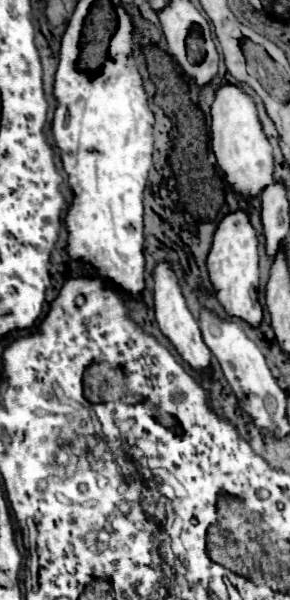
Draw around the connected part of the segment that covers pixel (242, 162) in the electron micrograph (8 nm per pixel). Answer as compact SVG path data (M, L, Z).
M224 85L218 89L214 105L212 105L212 151L216 155L216 163L224 173L228 185L232 185L232 193L240 193L240 197L260 197L262 191L274 181L272 171L272 147L262 133L262 125L256 115L254 101L238 87Z

